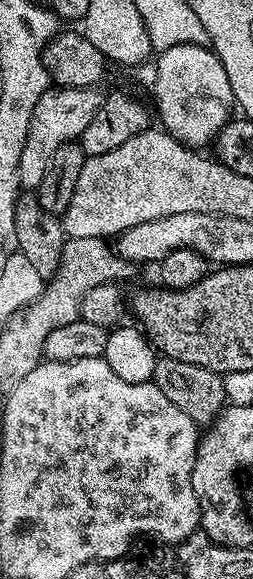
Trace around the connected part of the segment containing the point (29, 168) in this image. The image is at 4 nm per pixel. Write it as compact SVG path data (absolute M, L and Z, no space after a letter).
M51 87L35 103L35 111L31 111L31 123L27 127L27 139L23 143L23 151L17 164L17 180L20 188L35 191L39 183L43 183L43 174L47 171L50 160L59 147L76 142L81 132L95 119L95 111L99 111L103 97L97 94L96 88L62 89Z

